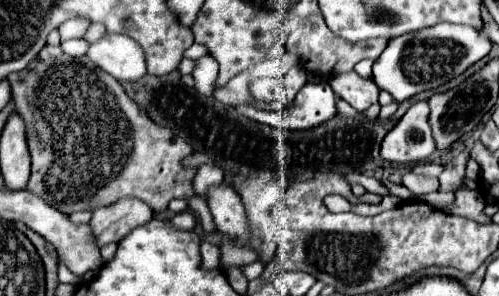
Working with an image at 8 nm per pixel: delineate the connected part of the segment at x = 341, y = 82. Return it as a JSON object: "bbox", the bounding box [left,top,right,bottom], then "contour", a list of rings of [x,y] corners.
{"bbox":[329,72,379,112],"contour":[[[355,72],[333,76],[329,78],[329,84],[339,98],[349,102],[359,112],[367,110],[379,100],[379,88],[373,84],[373,80],[365,80]]]}

